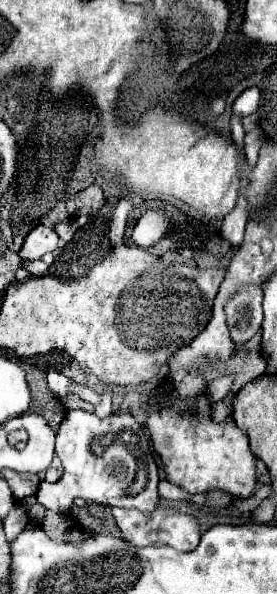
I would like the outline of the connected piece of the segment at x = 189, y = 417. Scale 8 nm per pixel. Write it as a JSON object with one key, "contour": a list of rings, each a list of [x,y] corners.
{"contour":[[[169,397],[161,403],[147,407],[149,419],[147,429],[155,451],[165,463],[167,479],[189,493],[207,493],[211,489],[225,491],[233,497],[247,499],[253,495],[255,477],[255,455],[249,449],[249,439],[233,421],[213,423],[209,417],[211,403],[205,397],[195,399],[195,411],[187,409],[187,401]]]}

